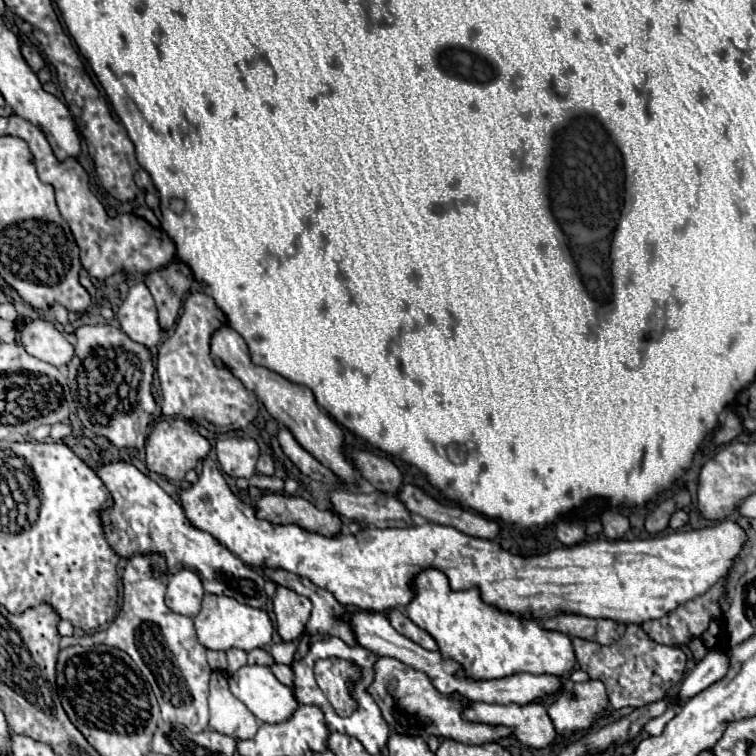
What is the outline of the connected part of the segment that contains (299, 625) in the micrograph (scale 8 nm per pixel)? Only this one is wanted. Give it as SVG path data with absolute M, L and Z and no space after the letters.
M286 587L276 589L274 613L276 613L276 629L282 641L294 641L304 633L306 621L310 617L310 609L312 603L306 597Z

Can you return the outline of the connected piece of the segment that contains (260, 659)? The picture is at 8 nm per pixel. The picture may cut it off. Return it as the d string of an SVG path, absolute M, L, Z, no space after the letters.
M252 649L248 653L248 665L270 665L272 657L264 649Z

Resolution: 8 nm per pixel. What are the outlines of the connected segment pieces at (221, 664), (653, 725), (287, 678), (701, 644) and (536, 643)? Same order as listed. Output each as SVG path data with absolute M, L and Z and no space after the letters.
M208 651L208 665L214 671L226 671L226 655L222 651Z
M668 709L662 717L654 717L654 719L650 719L650 721L646 723L648 735L660 735L660 733L662 733L662 729L664 729L664 725L666 725L674 715L676 715L676 713L674 713L674 709Z
M274 663L274 675L288 687L292 687L294 683L294 673L291 666L287 665L276 665Z
M698 637L698 639L690 641L690 643L688 643L688 647L692 649L692 653L694 653L694 657L696 657L696 659L702 659L702 657L708 653L708 649L710 649L710 645L706 643L706 639L704 639L704 637Z
M434 567L422 569L414 581L414 599L406 607L406 615L440 645L444 657L452 657L462 665L462 673L470 679L498 679L514 673L548 673L564 675L574 669L576 657L568 635L546 631L534 619L518 619L506 615L490 603L482 603L478 587L454 591L446 575Z

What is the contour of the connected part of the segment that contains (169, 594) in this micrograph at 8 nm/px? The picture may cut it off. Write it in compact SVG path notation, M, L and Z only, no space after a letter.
M182 569L170 577L168 589L166 589L166 605L174 613L180 613L186 617L198 615L202 597L204 597L204 589L202 589L200 577L194 571Z

